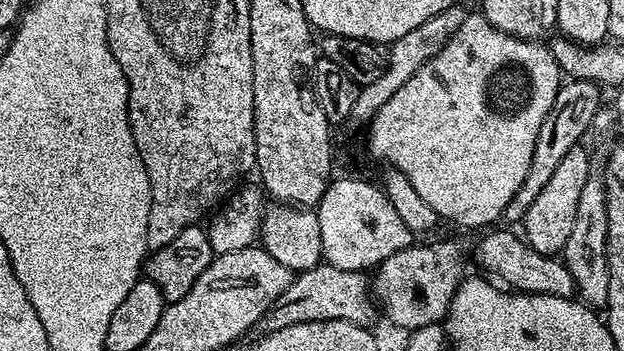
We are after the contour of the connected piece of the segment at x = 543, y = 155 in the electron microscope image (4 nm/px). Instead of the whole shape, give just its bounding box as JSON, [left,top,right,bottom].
[501,79,603,226]

